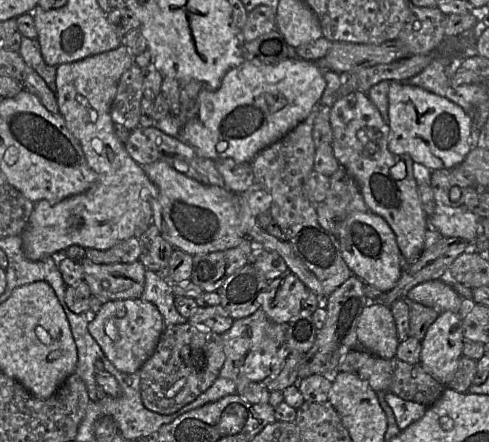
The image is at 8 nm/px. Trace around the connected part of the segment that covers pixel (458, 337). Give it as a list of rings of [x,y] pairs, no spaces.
[[[450,311],[439,314],[422,340],[420,364],[444,386],[457,371],[463,341],[462,314]]]

